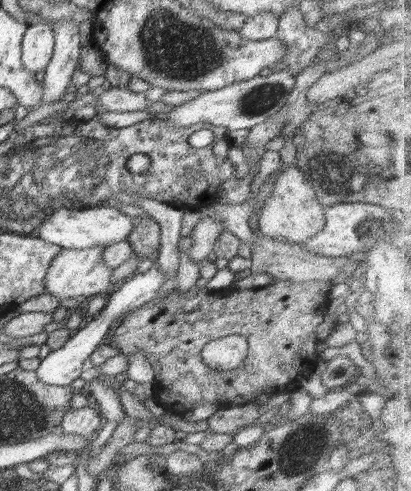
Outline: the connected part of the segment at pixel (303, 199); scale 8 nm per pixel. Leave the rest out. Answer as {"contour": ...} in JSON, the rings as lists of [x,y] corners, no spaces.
{"contour":[[[296,165],[288,166],[284,171],[278,171],[272,194],[260,208],[258,228],[260,232],[274,239],[302,244],[324,227],[324,210],[325,207],[318,200],[314,186],[304,178],[304,173]]]}

